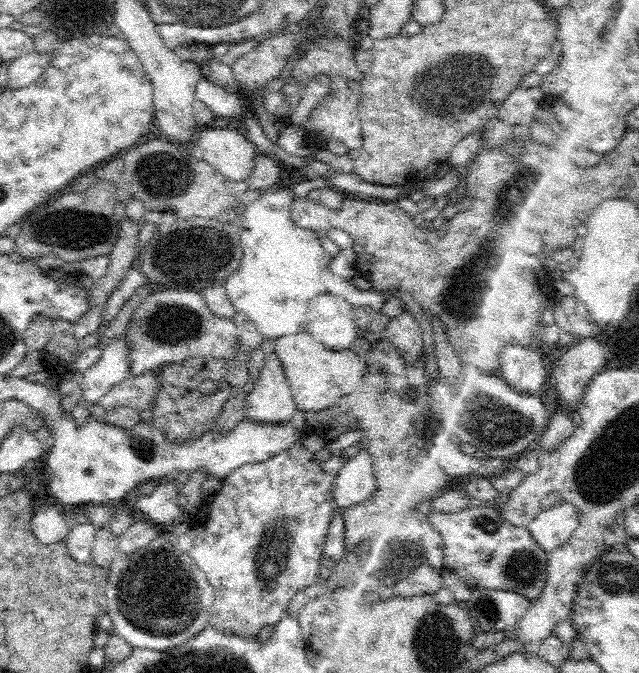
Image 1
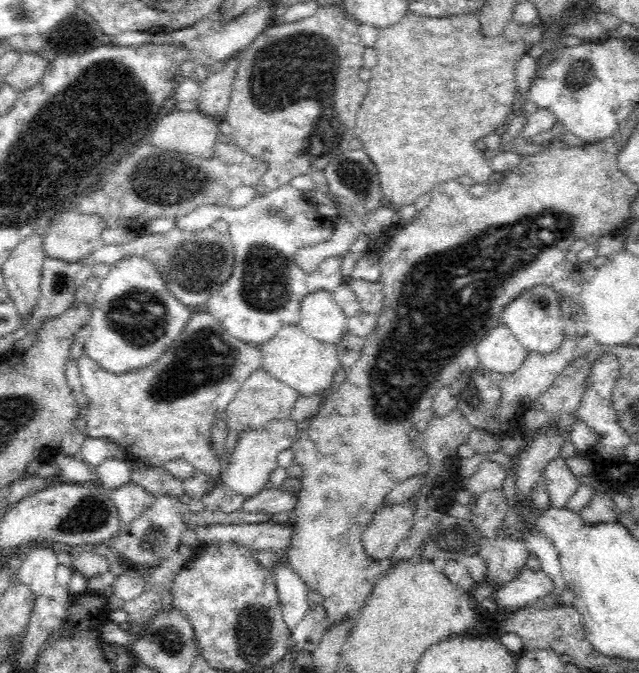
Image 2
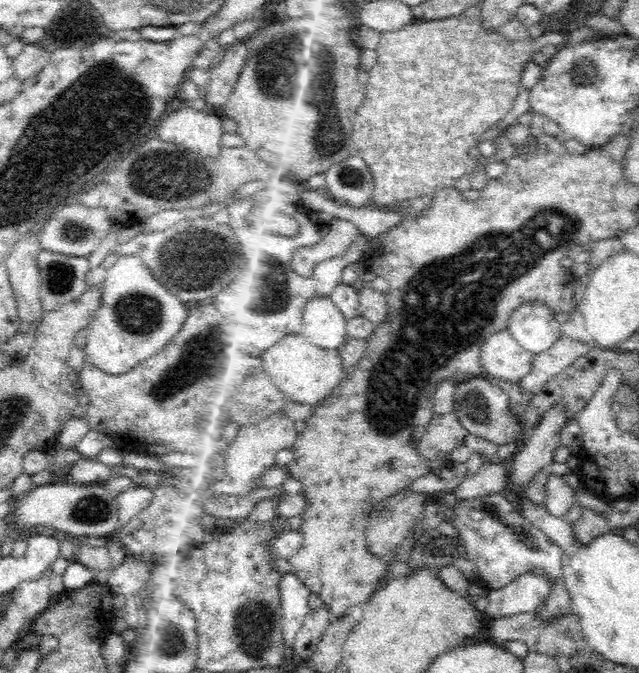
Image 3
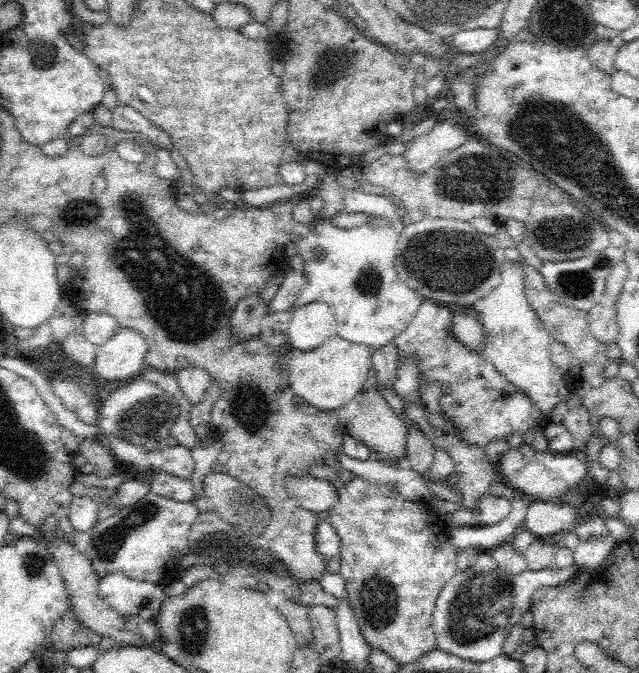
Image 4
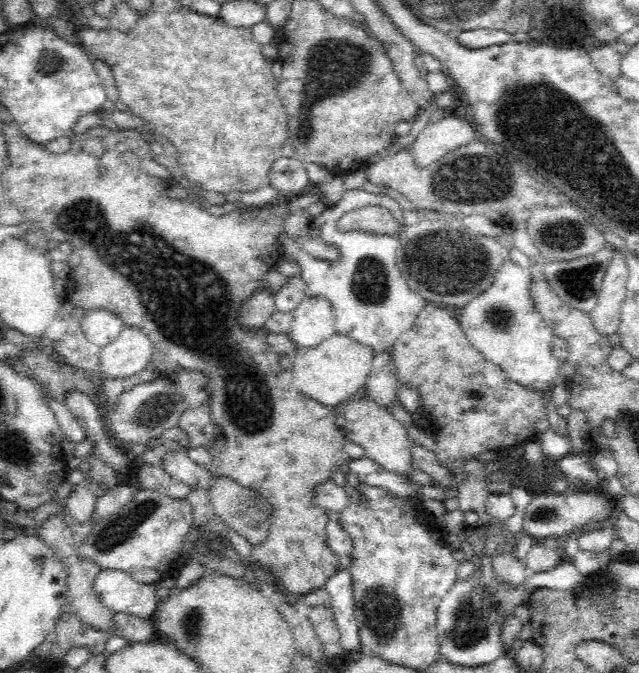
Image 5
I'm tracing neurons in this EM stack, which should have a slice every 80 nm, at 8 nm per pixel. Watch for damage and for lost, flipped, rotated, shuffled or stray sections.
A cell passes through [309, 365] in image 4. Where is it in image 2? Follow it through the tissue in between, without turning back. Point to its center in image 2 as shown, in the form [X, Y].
[306, 365]

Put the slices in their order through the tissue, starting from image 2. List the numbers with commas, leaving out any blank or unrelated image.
2, 3, 5, 4, 1

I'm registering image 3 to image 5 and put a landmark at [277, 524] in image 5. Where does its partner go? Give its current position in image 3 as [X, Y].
[360, 528]

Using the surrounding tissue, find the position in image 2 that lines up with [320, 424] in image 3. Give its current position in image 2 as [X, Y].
[321, 420]

